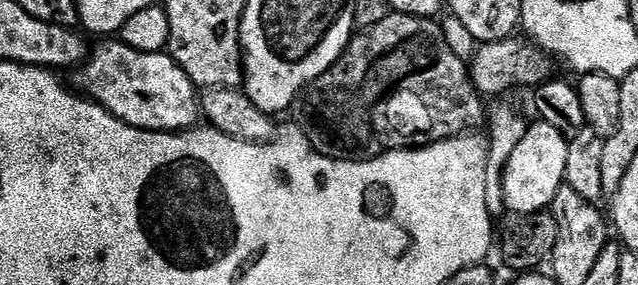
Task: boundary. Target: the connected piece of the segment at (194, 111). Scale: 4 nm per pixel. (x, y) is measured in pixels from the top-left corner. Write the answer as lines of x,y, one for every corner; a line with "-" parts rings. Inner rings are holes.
102,41
99,47
91,50
89,59
77,72
78,83
89,98
98,103
108,113
112,113
120,121
145,131
188,131
197,128
200,123
200,91
194,82
176,65
174,58
166,51
156,53
140,53
121,41

